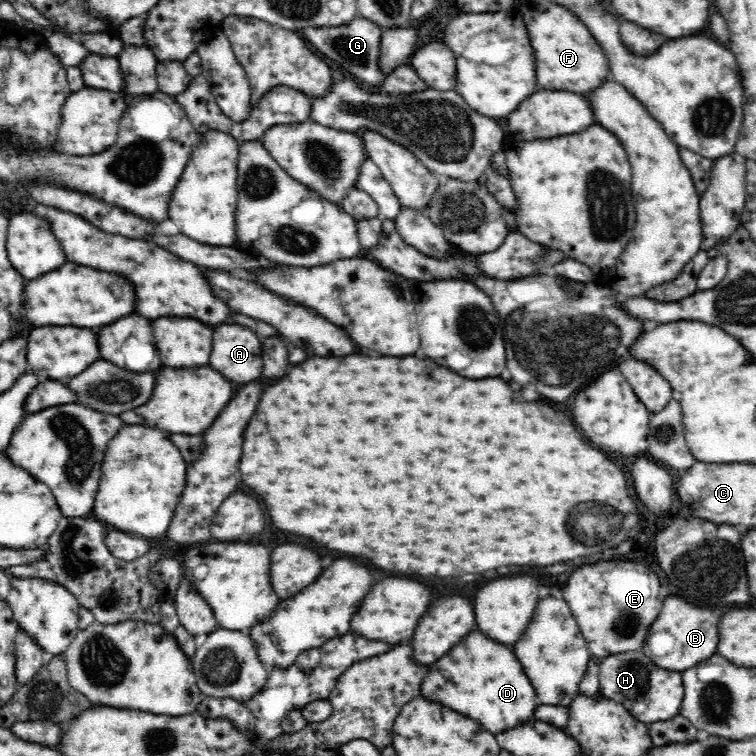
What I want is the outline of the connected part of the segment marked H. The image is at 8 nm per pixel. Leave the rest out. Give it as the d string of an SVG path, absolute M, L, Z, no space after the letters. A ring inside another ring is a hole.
M642 650L604 657L598 664L598 678L599 695L623 704L626 711L642 723L668 721L679 716L685 694L681 672L658 667ZM642 704L644 712L636 712Z

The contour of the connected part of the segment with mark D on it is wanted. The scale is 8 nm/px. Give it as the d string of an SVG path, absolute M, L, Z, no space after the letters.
M472 632L462 640L462 644L456 644L454 650L450 650L442 660L429 665L429 671L420 686L422 697L430 701L438 701L442 706L452 709L470 719L480 723L488 732L496 735L498 732L520 726L522 723L533 721L538 704L534 702L534 688L530 680L526 678L520 662L516 660L514 652L508 650L504 644L488 640L480 632Z

